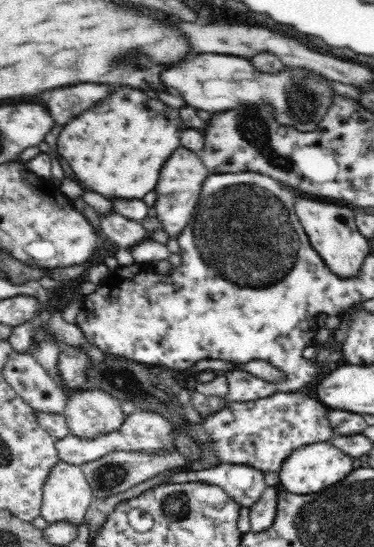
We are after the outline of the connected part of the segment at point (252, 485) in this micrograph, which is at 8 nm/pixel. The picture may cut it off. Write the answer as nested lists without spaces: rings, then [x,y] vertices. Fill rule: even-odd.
[[[219,463],[209,470],[178,470],[165,483],[201,482],[220,486],[241,507],[253,506],[267,488],[264,473],[246,464]]]

